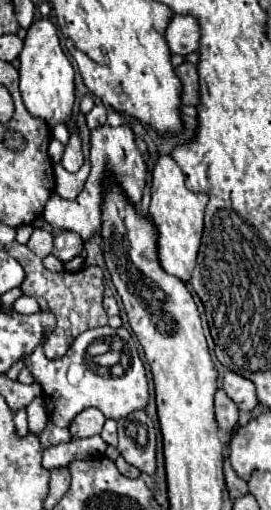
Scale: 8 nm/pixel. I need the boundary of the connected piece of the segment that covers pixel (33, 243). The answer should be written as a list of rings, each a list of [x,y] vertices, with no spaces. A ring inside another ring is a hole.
[[[37,228],[37,230],[31,234],[27,246],[29,246],[39,258],[45,258],[45,256],[51,254],[51,250],[53,250],[53,234],[51,234],[49,230]]]

